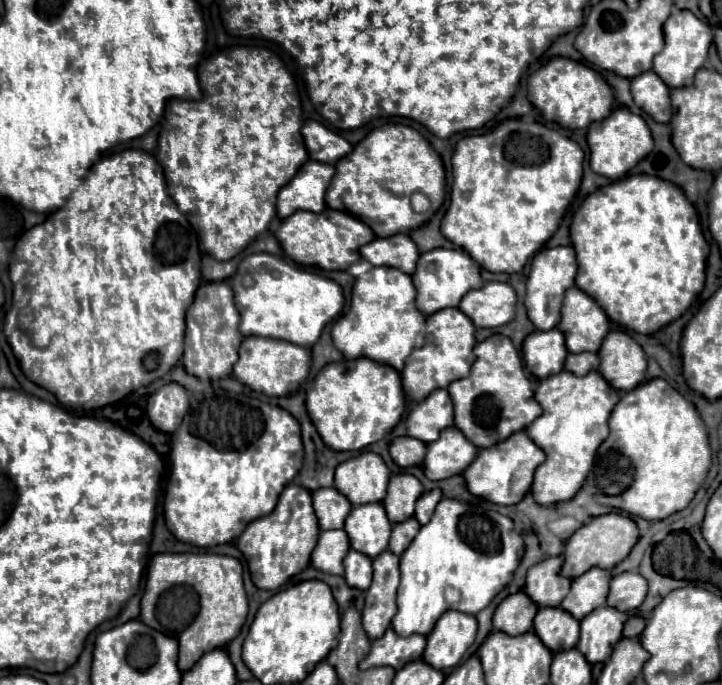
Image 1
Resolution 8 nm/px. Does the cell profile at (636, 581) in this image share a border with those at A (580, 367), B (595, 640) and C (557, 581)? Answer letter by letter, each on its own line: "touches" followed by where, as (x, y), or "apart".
A: apart
B: touches (616, 608)
C: apart

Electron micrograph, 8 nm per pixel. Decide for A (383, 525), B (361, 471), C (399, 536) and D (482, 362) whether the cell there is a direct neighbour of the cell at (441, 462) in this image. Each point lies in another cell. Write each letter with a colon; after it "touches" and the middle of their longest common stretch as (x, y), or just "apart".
A: apart
B: apart
C: apart
D: touches (466, 436)

